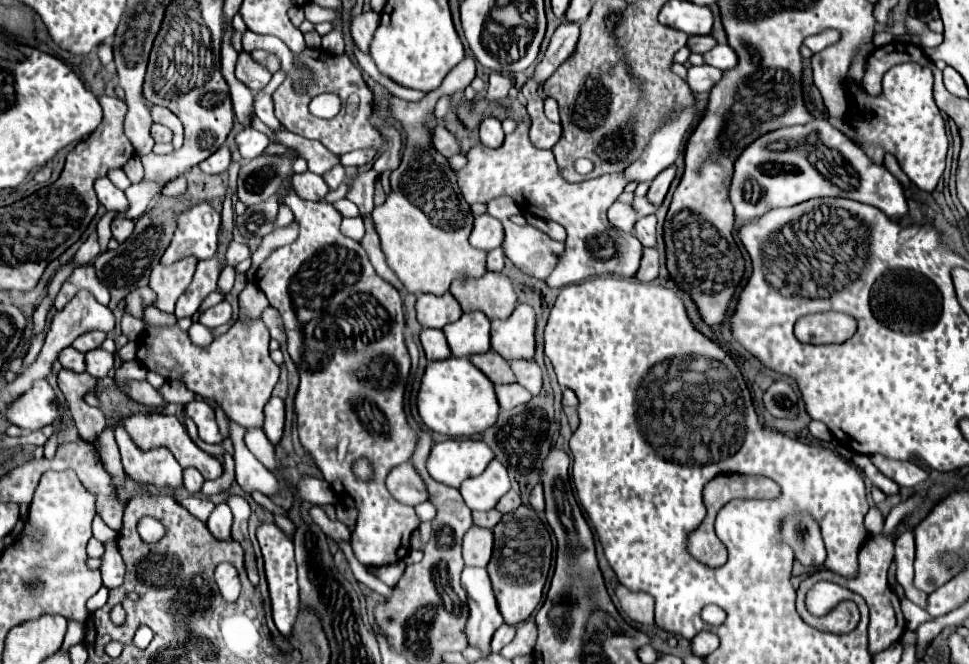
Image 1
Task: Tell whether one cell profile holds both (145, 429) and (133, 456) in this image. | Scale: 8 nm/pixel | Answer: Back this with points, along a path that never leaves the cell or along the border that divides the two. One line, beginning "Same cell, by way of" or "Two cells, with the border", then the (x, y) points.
Two cells, with the border (128, 416), (123, 424), (138, 447), (146, 451), (155, 449), (155, 447), (167, 447), (173, 452), (174, 458), (177, 458), (179, 465), (183, 468)

